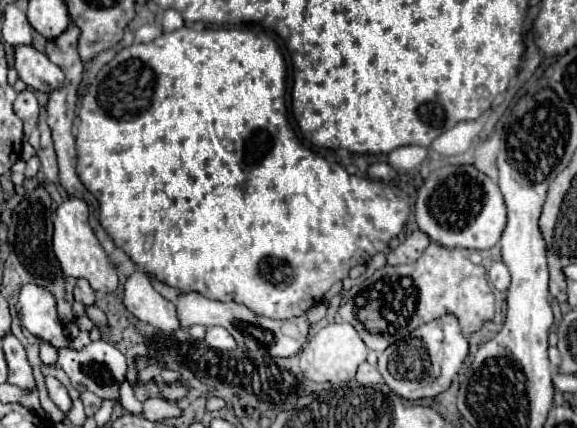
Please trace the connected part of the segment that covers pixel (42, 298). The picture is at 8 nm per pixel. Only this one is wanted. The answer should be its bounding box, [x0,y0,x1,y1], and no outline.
[16,285,70,347]

